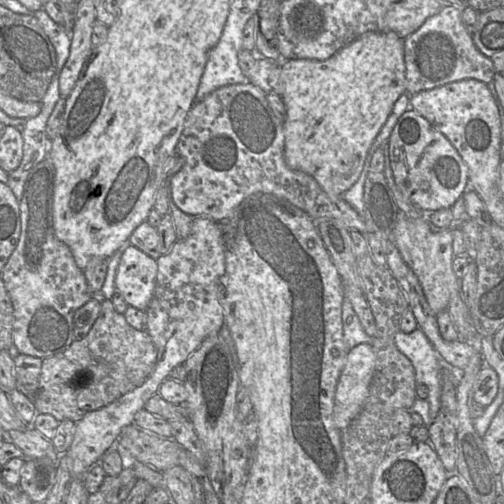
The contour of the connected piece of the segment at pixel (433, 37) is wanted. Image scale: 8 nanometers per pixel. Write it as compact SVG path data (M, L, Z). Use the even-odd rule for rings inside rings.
M443 6L439 13L427 18L412 34L404 39L405 87L408 95L429 90L450 82L473 78L484 83L492 82L494 65L491 58L482 54L461 20L461 12L453 6Z

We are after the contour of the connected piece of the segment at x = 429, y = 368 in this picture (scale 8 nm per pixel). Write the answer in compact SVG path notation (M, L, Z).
M420 328L411 333L399 331L394 342L412 363L415 370L417 384L428 388L426 400L429 403L429 415L435 419L440 410L441 382L440 382L440 357Z

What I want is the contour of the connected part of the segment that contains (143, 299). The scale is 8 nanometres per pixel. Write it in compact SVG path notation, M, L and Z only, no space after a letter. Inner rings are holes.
M129 245L123 251L117 268L116 291L128 305L146 311L154 295L157 273L157 260Z

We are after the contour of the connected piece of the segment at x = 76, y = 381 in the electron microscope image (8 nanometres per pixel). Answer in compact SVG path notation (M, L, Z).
M105 298L87 336L74 340L63 352L42 360L34 400L37 413L49 414L59 422L78 422L87 412L98 410L142 385L154 370L157 349L146 330L130 326Z

